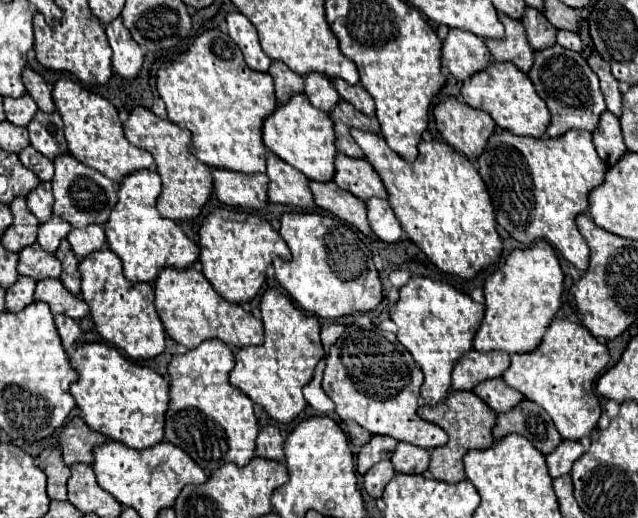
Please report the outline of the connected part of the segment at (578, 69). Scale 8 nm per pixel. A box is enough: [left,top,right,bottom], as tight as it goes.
[528,44,606,138]

